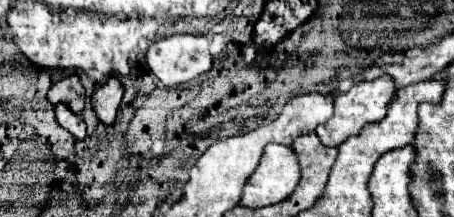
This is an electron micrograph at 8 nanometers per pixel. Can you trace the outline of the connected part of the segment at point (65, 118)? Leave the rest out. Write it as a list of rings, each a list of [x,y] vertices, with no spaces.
[[[58,104],[54,110],[56,110],[58,124],[62,128],[66,128],[76,140],[84,140],[84,136],[86,136],[86,124],[82,122],[82,118],[76,116],[76,114],[72,114],[70,110],[66,110],[64,104]]]

